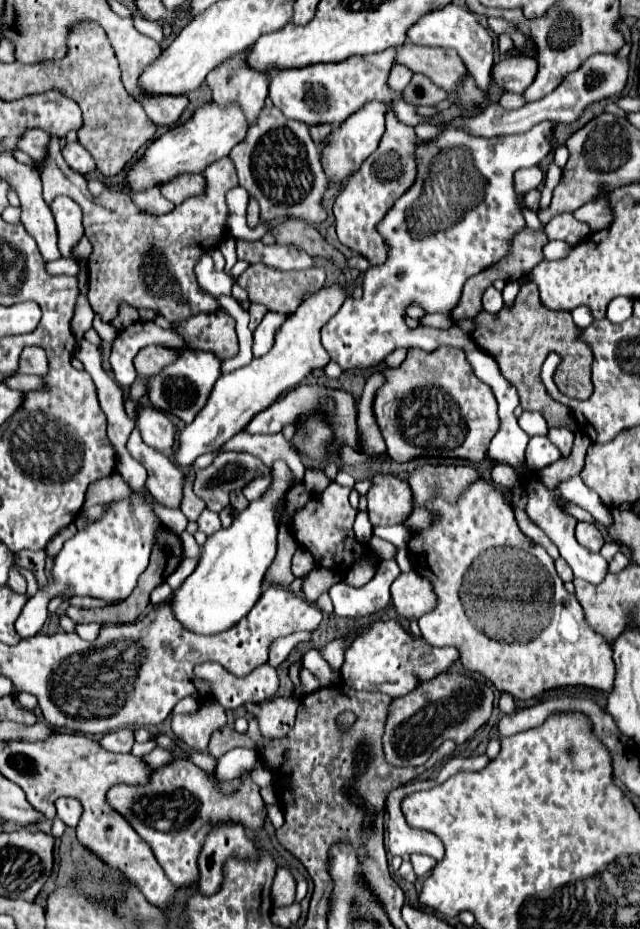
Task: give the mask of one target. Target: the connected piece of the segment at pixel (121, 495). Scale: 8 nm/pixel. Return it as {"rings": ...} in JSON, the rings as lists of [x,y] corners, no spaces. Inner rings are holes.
{"rings":[[[117,472],[111,476],[101,478],[89,486],[84,507],[88,508],[101,503],[111,503],[128,498],[131,494],[131,488]]]}

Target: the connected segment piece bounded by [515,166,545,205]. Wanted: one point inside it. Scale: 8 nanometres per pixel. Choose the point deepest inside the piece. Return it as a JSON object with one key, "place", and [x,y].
{"place":[529,178]}

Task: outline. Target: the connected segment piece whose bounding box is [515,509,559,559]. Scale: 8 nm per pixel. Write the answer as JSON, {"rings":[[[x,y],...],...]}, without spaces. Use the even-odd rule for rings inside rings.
{"rings":[[[515,509],[515,519],[517,519],[517,523],[519,523],[519,527],[523,529],[523,533],[527,535],[527,537],[531,537],[537,545],[543,545],[545,549],[547,549],[547,553],[553,557],[553,559],[557,559],[559,557],[559,551],[557,551],[557,547],[555,547],[555,543],[529,519],[529,515],[525,513],[525,511],[521,511],[521,509]]]}

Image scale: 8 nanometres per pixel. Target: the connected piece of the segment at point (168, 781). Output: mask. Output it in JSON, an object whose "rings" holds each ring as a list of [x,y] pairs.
{"rings":[[[177,759],[171,765],[155,769],[151,783],[147,785],[115,785],[107,793],[107,799],[111,807],[117,809],[153,847],[153,853],[171,883],[175,883],[179,889],[193,889],[199,881],[197,857],[207,833],[223,823],[237,823],[251,831],[259,831],[265,823],[267,811],[259,795],[259,787],[247,779],[247,773],[243,773],[243,779],[243,785],[233,795],[221,795],[207,779],[205,771],[191,761]]]}

